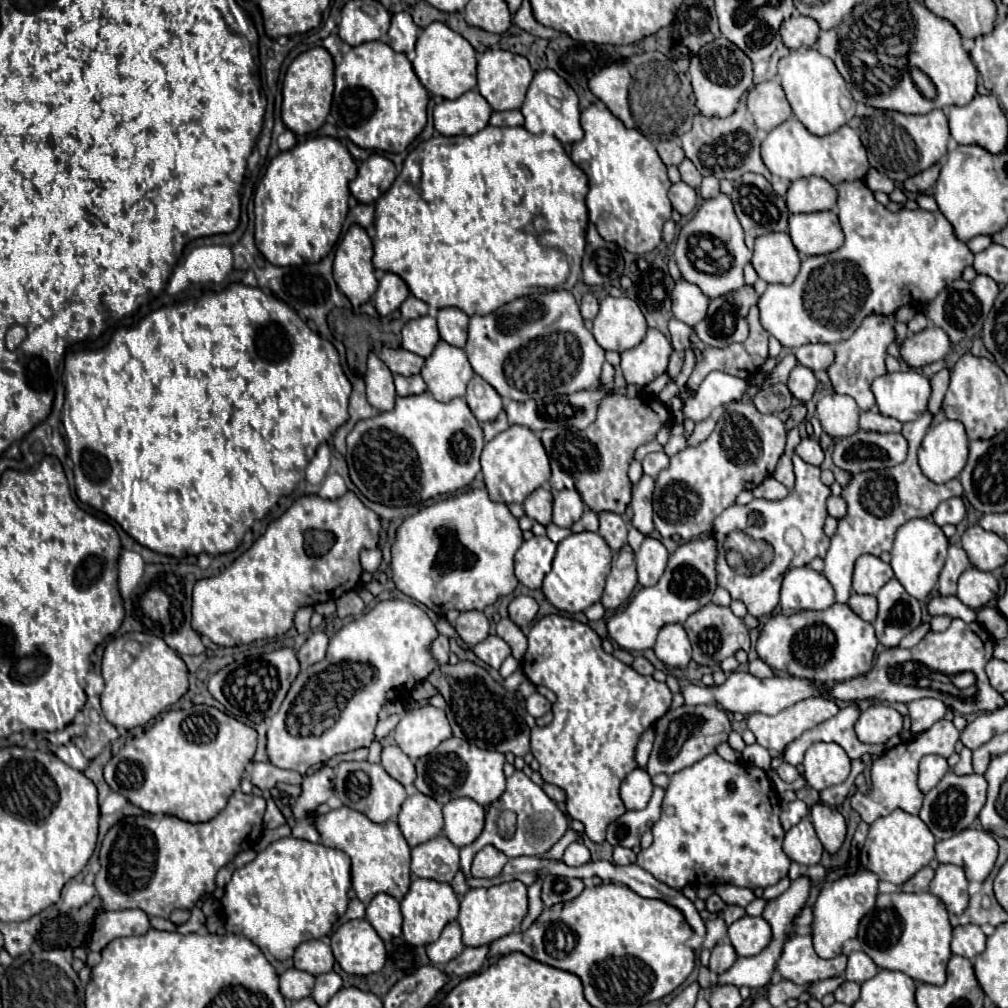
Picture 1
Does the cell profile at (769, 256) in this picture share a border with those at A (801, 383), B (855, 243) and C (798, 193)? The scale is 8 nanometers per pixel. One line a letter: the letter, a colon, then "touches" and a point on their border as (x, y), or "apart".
A: apart
B: touches (793, 279)
C: apart

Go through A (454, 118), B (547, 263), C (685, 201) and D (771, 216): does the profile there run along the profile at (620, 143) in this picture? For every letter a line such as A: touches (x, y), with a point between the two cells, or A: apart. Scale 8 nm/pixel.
A: apart
B: touches (588, 185)
C: touches (669, 197)
D: apart

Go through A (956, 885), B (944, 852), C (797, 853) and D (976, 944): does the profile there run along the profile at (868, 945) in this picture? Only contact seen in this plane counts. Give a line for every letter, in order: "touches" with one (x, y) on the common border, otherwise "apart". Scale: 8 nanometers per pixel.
A: touches (940, 899)
B: apart
C: apart
D: touches (950, 941)

